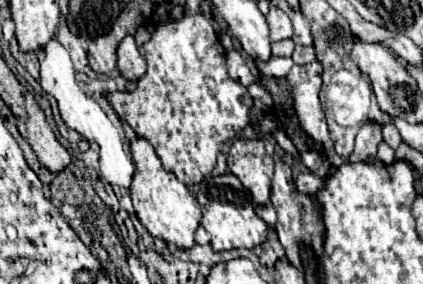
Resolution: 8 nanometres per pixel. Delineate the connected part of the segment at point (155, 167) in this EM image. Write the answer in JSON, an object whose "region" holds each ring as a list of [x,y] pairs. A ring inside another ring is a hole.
{"region":[[[137,138],[135,142],[131,142],[131,152],[133,152],[133,162],[135,162],[137,170],[135,170],[133,182],[129,186],[129,192],[133,198],[137,218],[149,230],[151,236],[161,238],[179,250],[193,248],[195,232],[201,226],[201,218],[203,218],[197,200],[187,190],[185,184],[181,184],[171,172],[167,172],[161,166],[159,156],[155,154],[153,146],[147,140]]]}

